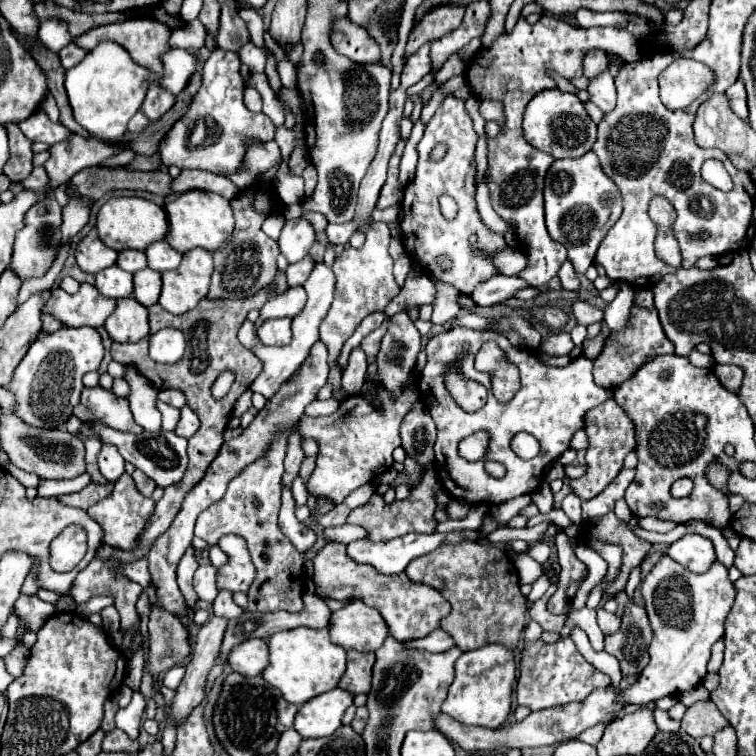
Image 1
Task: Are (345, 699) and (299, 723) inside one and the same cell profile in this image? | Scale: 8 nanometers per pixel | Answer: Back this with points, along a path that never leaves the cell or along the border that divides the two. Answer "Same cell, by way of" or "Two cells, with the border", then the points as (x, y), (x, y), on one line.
Same cell, by way of (326, 714)

